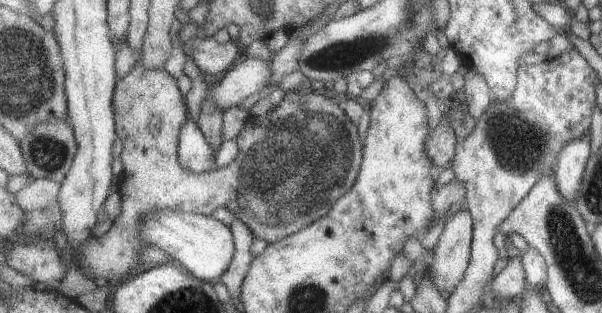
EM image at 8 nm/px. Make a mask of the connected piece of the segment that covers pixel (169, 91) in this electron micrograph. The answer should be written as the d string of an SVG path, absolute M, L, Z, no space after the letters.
M142 63L137 64L132 72L118 81L114 111L118 136L123 142L119 155L123 172L118 191L122 199L121 214L102 237L91 237L82 247L72 251L81 269L99 283L125 282L131 270L143 263L141 250L147 246L147 240L143 240L143 224L151 212L175 210L211 216L217 208L225 208L234 216L239 216L251 228L256 239L262 239L267 244L278 243L329 214L335 200L354 188L362 164L364 140L359 138L358 125L351 122L335 99L327 98L322 91L292 91L271 112L264 116L249 116L245 128L236 139L240 148L237 159L229 166L203 174L195 174L179 163L179 138L183 124L188 120L188 109L178 79L169 72L161 68L151 70Z

